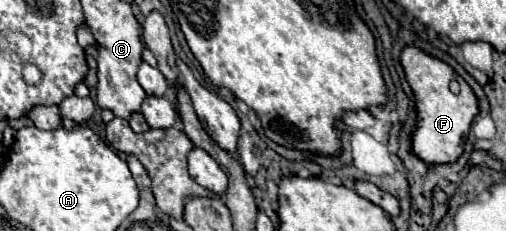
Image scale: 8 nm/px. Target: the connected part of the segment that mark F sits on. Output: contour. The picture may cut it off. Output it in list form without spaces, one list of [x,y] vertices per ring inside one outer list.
[[[406,45],[402,51],[402,67],[406,73],[406,79],[416,95],[416,109],[418,109],[418,123],[416,123],[416,131],[412,137],[412,147],[414,153],[418,157],[422,157],[424,161],[430,163],[452,163],[456,161],[462,151],[464,151],[464,143],[468,139],[468,131],[472,125],[472,119],[478,115],[478,97],[474,95],[474,91],[470,89],[470,85],[460,77],[460,93],[452,93],[448,83],[456,77],[456,71],[424,53],[422,49],[414,47],[414,45]]]

